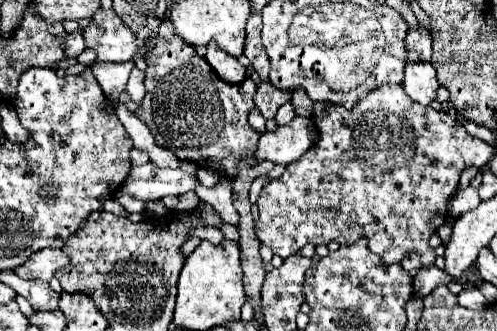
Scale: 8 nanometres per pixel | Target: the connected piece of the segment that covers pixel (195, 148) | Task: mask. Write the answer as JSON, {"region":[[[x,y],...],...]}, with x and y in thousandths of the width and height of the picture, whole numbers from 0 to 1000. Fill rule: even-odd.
{"region":[[[328,66],[304,121],[312,139],[296,169],[296,290],[288,296],[276,350],[300,381],[312,435],[320,447],[340,447],[364,483],[441,514],[441,526],[461,538],[485,495],[513,502],[509,459],[517,447],[521,399],[497,369],[497,350],[513,320],[509,242],[497,236],[485,254],[449,248],[429,205],[396,169],[392,145],[352,103],[340,66]]]}

